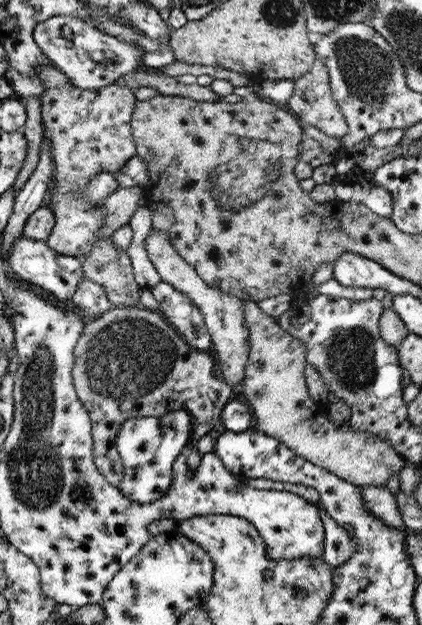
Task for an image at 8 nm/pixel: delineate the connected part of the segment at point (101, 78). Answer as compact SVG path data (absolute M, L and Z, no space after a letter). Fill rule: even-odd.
M52 17L34 27L33 39L42 53L54 67L76 88L100 89L114 84L122 75L142 68L142 56L146 52L139 46L126 43L121 38L111 37L102 31L96 31L78 17ZM69 27L71 35L62 37L61 31Z

